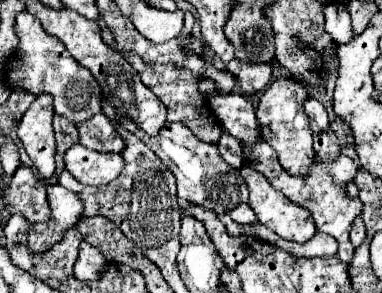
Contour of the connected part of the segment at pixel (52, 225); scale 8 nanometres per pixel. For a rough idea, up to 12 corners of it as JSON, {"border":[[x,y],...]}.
{"border":[[47,186],[51,218],[27,230],[33,254],[51,250],[83,218],[79,196]]}

